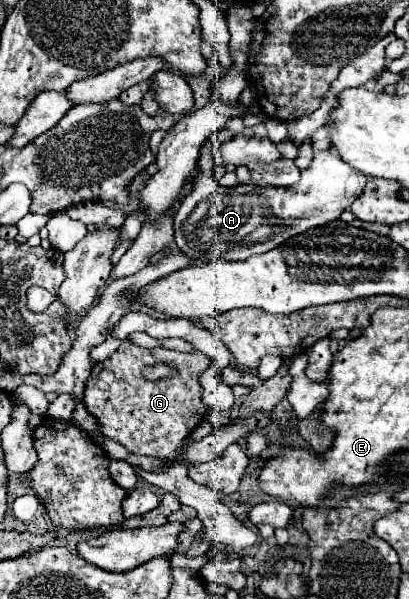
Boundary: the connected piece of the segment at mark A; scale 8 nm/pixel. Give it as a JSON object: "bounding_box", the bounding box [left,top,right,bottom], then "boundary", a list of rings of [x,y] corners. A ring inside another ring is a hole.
{"bounding_box":[175,147,367,261],"boundary":[[[201,147],[199,175],[193,181],[193,189],[181,199],[179,209],[175,211],[175,243],[189,259],[235,261],[247,259],[255,253],[265,253],[297,233],[339,219],[341,211],[345,211],[363,193],[367,183],[367,177],[361,171],[349,167],[337,153],[331,151],[315,153],[311,167],[301,171],[301,181],[291,187],[269,187],[253,183],[221,187],[213,177],[213,169],[215,159],[211,149],[203,151]],[[261,219],[267,223],[265,241],[249,241],[247,237],[257,225],[261,225]]]}

